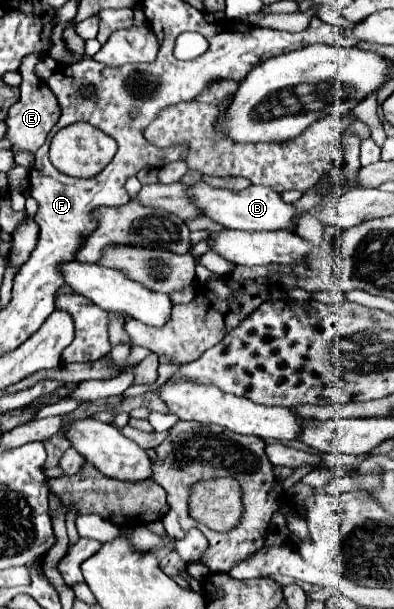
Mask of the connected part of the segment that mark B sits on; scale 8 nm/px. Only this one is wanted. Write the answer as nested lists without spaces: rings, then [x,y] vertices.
[[[198,182],[194,186],[188,186],[188,192],[194,200],[194,204],[204,210],[204,214],[216,222],[220,222],[226,228],[234,228],[234,230],[296,230],[294,226],[294,216],[296,216],[296,208],[292,204],[286,204],[278,192],[274,192],[272,188],[264,188],[264,186],[250,186],[246,190],[240,192],[232,192],[232,190],[216,190],[210,188],[204,182]]]

